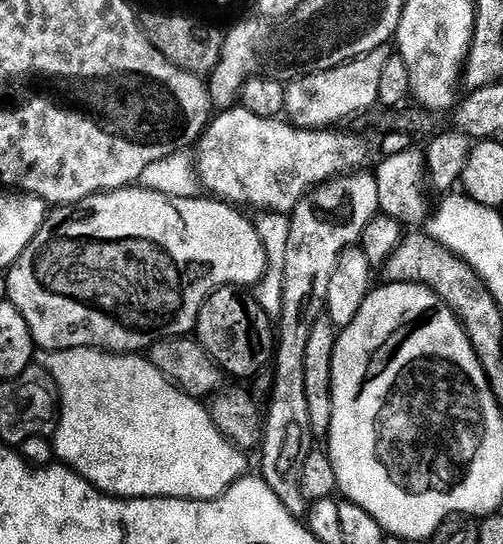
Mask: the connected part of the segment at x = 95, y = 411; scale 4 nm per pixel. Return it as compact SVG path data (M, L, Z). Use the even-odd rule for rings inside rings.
M79 347L69 351L40 351L38 363L56 378L56 387L60 390L60 410L54 432L55 458L71 471L78 472L86 482L92 483L107 495L114 495L117 499L216 499L222 493L226 493L230 485L245 478L244 455L240 452L243 450L218 430L209 408L199 398L192 398L187 392L181 390L147 358L136 353L113 353L97 351L94 347Z

